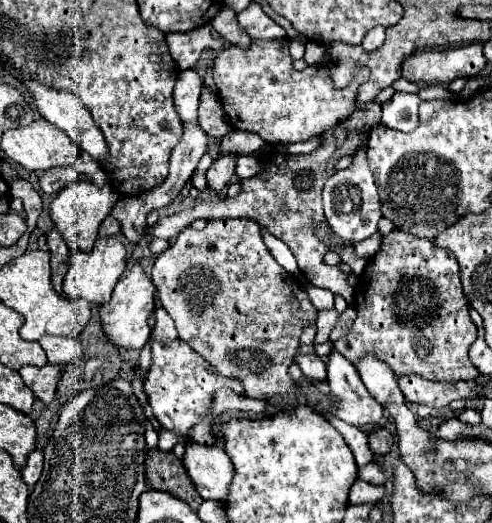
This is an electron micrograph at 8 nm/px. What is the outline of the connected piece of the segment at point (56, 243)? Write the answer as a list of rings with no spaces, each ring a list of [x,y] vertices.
[[[52,229],[52,233],[48,235],[48,247],[50,247],[50,263],[52,263],[52,275],[50,275],[52,287],[58,295],[66,297],[66,293],[62,291],[62,279],[66,275],[66,267],[68,267],[68,261],[70,261],[70,251],[68,251],[66,241],[62,239],[62,235],[56,229]]]

